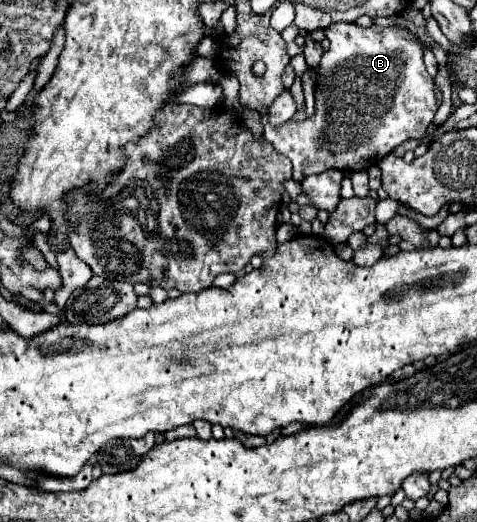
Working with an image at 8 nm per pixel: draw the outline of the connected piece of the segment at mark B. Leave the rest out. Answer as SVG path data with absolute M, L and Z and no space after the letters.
M334 23L326 29L326 37L330 41L330 49L322 55L320 65L316 69L316 87L314 87L314 97L316 97L316 113L304 121L290 121L284 123L276 129L272 129L272 125L266 121L266 111L260 113L262 117L262 125L264 125L264 139L268 143L274 145L274 149L282 155L286 155L292 161L292 179L294 181L302 181L308 175L318 175L326 169L338 169L338 171L362 171L366 167L376 165L384 155L388 155L390 151L394 151L402 141L406 139L422 139L426 127L432 123L436 111L438 111L438 101L436 101L436 93L434 93L434 79L428 75L426 67L424 67L424 45L420 39L416 39L412 33L408 33L408 29L402 27L360 27L356 23Z

